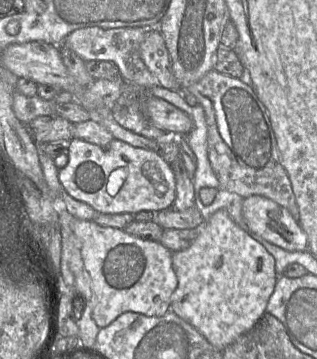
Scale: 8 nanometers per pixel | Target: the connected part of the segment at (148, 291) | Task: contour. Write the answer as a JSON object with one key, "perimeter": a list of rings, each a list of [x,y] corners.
{"perimeter":[[[72,216],[71,229],[81,241],[81,255],[85,269],[91,279],[94,295],[92,317],[99,328],[107,327],[125,312],[136,312],[148,317],[161,317],[168,311],[171,296],[176,290],[178,279],[172,265],[172,254],[160,242],[143,240],[132,236],[122,229],[103,227],[94,221],[80,220]]]}

